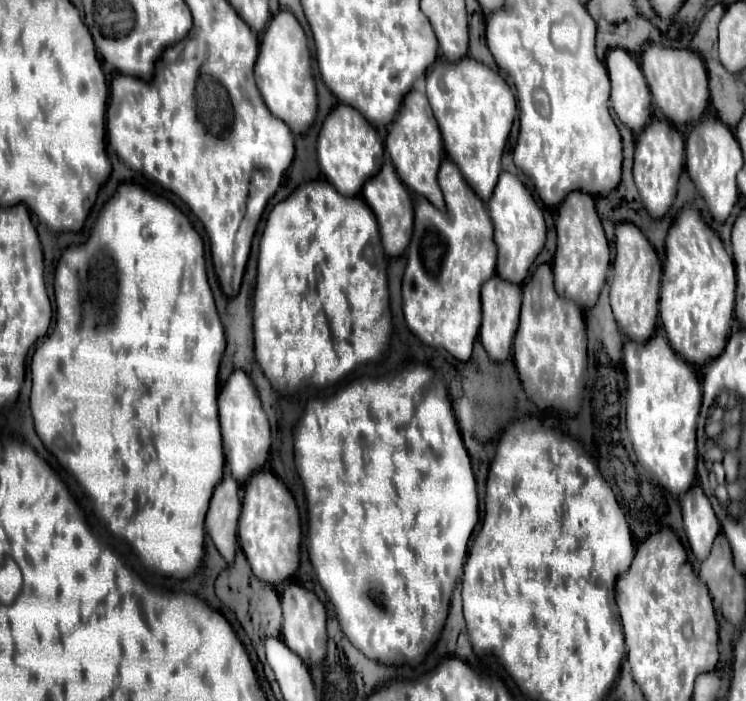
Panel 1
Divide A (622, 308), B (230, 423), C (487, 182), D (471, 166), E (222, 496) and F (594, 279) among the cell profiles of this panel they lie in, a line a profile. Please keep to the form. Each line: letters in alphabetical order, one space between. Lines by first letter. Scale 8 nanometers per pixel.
A
B
C D
E
F

